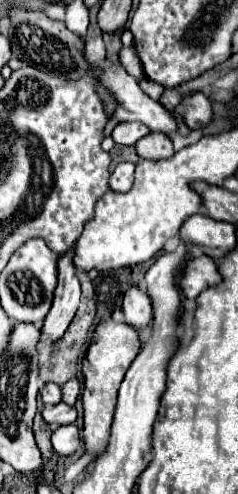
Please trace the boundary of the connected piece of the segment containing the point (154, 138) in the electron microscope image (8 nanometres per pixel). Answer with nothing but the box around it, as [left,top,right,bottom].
[135,133,175,159]

